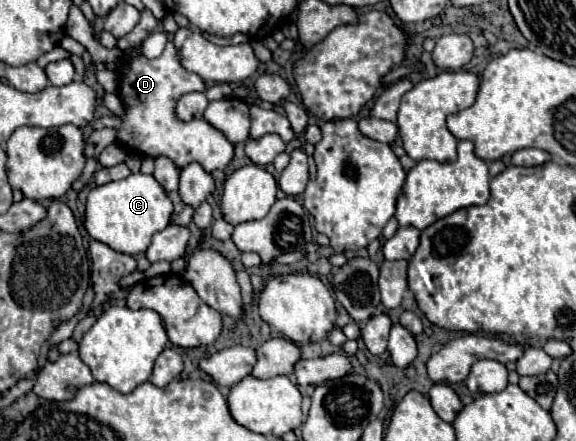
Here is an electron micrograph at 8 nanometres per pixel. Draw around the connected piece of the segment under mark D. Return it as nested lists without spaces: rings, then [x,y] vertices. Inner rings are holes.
[[[168,41],[164,53],[158,59],[146,59],[144,55],[140,55],[120,65],[120,99],[124,105],[124,115],[100,117],[94,121],[94,129],[114,127],[118,131],[118,141],[124,145],[124,149],[130,151],[132,147],[132,151],[138,155],[166,155],[174,159],[178,167],[186,167],[188,163],[198,161],[208,173],[216,169],[226,169],[234,155],[234,145],[226,139],[226,135],[214,129],[206,119],[192,119],[188,123],[182,123],[174,115],[178,97],[194,91],[194,87],[206,85],[202,77],[186,71],[180,65],[174,43]]]

